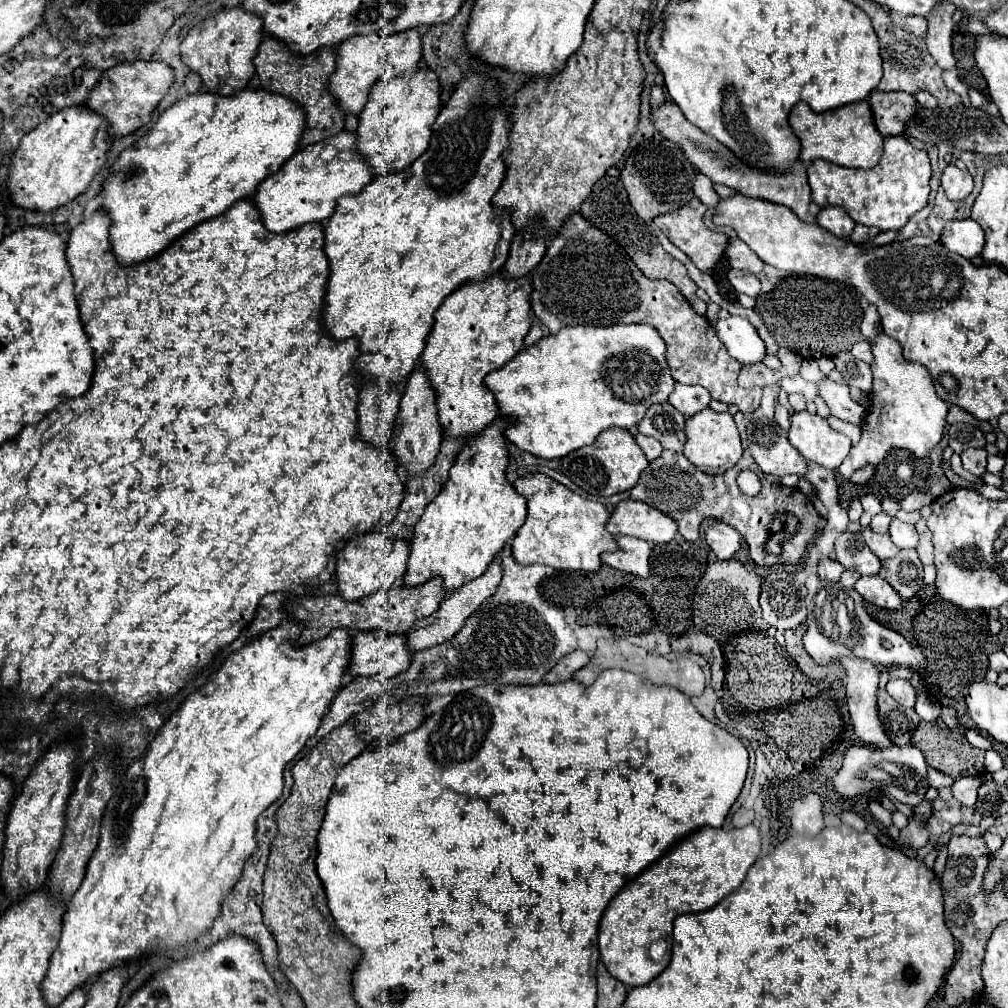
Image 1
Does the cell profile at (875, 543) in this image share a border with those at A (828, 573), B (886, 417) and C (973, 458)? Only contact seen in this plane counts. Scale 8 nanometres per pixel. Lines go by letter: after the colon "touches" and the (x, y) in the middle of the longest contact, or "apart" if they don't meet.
A: apart
B: apart
C: apart

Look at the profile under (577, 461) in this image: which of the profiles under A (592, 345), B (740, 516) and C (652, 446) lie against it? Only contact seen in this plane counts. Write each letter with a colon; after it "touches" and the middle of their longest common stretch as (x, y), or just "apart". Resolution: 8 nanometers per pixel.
A: touches (595, 440)
B: touches (639, 476)
C: touches (641, 449)

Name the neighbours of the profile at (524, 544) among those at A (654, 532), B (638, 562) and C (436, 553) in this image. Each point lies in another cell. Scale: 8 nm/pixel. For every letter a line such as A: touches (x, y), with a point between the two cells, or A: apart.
A: touches (607, 528)
B: touches (609, 550)
C: touches (526, 510)

